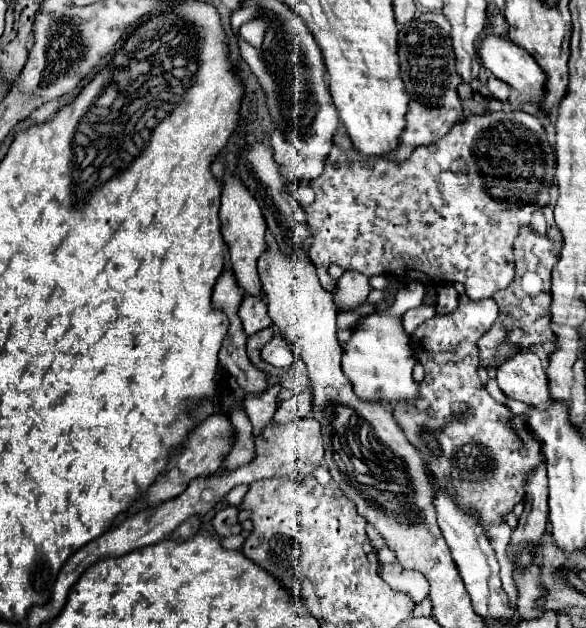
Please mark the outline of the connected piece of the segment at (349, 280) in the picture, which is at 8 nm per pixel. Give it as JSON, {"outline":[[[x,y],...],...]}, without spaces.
{"outline":[[[345,272],[339,278],[339,286],[333,292],[333,300],[337,300],[337,306],[341,310],[353,308],[357,304],[363,304],[367,300],[367,294],[371,292],[369,278],[359,274],[359,272]]]}

